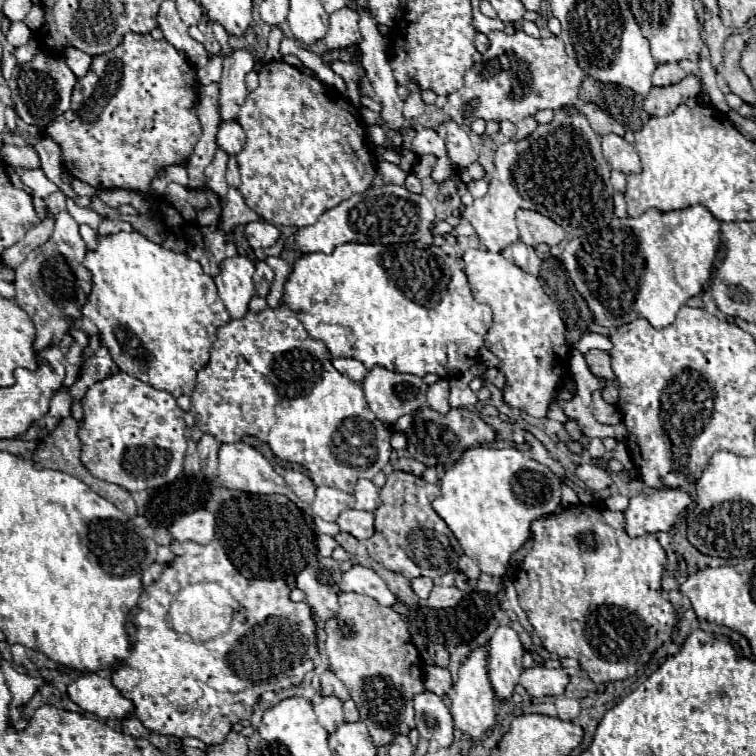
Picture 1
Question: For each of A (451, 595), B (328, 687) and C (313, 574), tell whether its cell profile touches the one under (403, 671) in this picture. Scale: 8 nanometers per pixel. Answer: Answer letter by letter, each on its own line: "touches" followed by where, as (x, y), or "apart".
A: apart
B: touches (344, 685)
C: touches (338, 607)

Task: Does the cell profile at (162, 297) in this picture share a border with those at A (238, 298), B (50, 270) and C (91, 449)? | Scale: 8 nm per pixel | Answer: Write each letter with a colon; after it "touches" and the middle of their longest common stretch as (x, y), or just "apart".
A: touches (221, 298)
B: touches (88, 297)
C: touches (148, 383)

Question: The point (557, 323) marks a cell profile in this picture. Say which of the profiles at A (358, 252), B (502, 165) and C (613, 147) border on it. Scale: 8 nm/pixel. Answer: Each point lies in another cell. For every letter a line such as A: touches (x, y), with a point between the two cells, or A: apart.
A: touches (478, 301)
B: touches (488, 249)
C: apart

